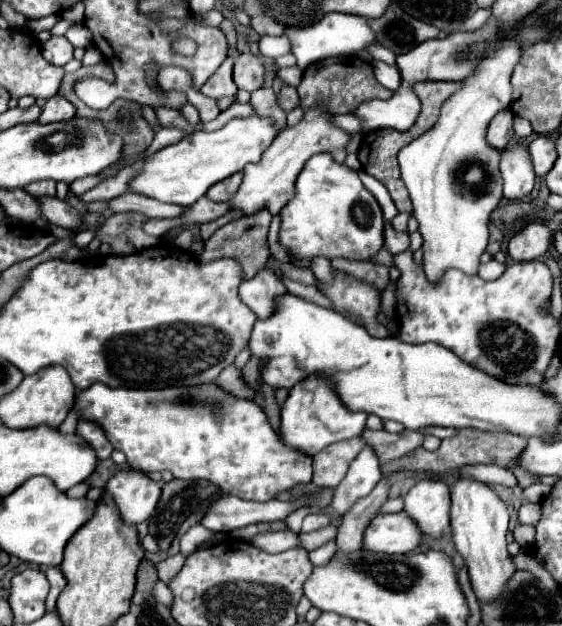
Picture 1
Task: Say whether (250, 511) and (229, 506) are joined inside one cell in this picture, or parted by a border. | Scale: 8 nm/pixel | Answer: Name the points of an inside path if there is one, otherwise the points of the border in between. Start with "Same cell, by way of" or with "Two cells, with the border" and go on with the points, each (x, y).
Same cell, by way of (240, 506)

